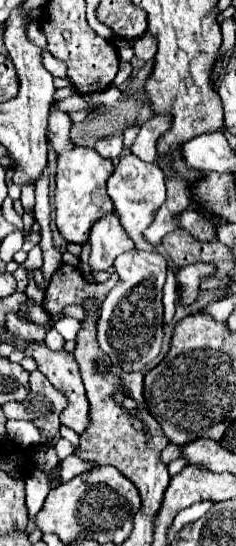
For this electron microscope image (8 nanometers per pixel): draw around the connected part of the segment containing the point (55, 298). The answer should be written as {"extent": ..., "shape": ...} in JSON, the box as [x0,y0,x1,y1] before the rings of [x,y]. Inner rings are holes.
{"extent":[43,264,117,322],"shape":[[[61,264],[55,270],[55,274],[51,276],[51,282],[45,290],[43,308],[51,316],[51,320],[55,320],[55,322],[65,316],[63,308],[69,306],[69,304],[83,306],[85,300],[97,300],[97,310],[99,310],[105,296],[109,294],[109,290],[115,284],[117,284],[117,274],[115,272],[109,276],[107,282],[97,284],[97,282],[85,280],[83,272],[77,266]]]}

